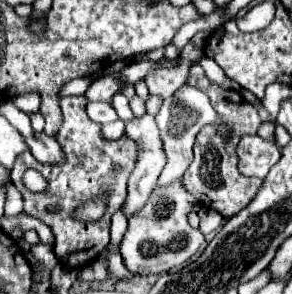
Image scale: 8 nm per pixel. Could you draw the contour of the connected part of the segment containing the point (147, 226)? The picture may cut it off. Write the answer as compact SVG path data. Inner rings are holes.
M176 179L176 183L170 183L168 187L156 187L144 209L128 219L128 229L120 245L126 267L134 273L150 275L166 273L186 263L204 243L204 235L198 229L192 229L188 223L188 215L192 211L196 211L196 199L184 191L182 179Z

